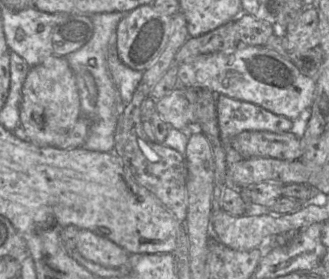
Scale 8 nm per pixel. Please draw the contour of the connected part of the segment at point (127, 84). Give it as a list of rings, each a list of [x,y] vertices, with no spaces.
[[[113,32],[108,42],[107,64],[113,83],[120,93],[122,102],[126,105],[131,101],[143,72],[131,69],[120,60],[116,42],[116,32]]]

